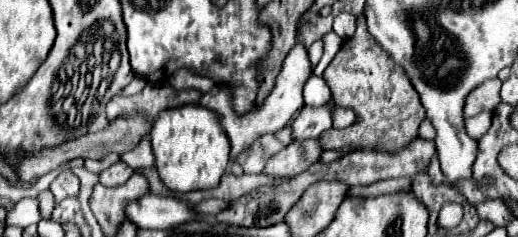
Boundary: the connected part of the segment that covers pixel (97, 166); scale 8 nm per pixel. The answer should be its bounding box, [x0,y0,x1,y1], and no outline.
[85,155,119,173]

